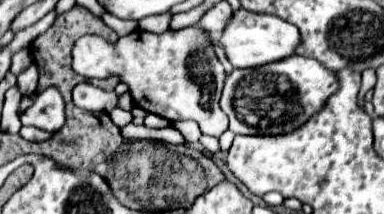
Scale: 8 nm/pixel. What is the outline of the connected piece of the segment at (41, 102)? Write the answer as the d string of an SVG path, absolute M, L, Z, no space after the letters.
M50 86L44 92L40 92L34 100L34 104L20 114L22 126L34 126L48 132L56 132L64 126L64 100L58 92L58 88Z

